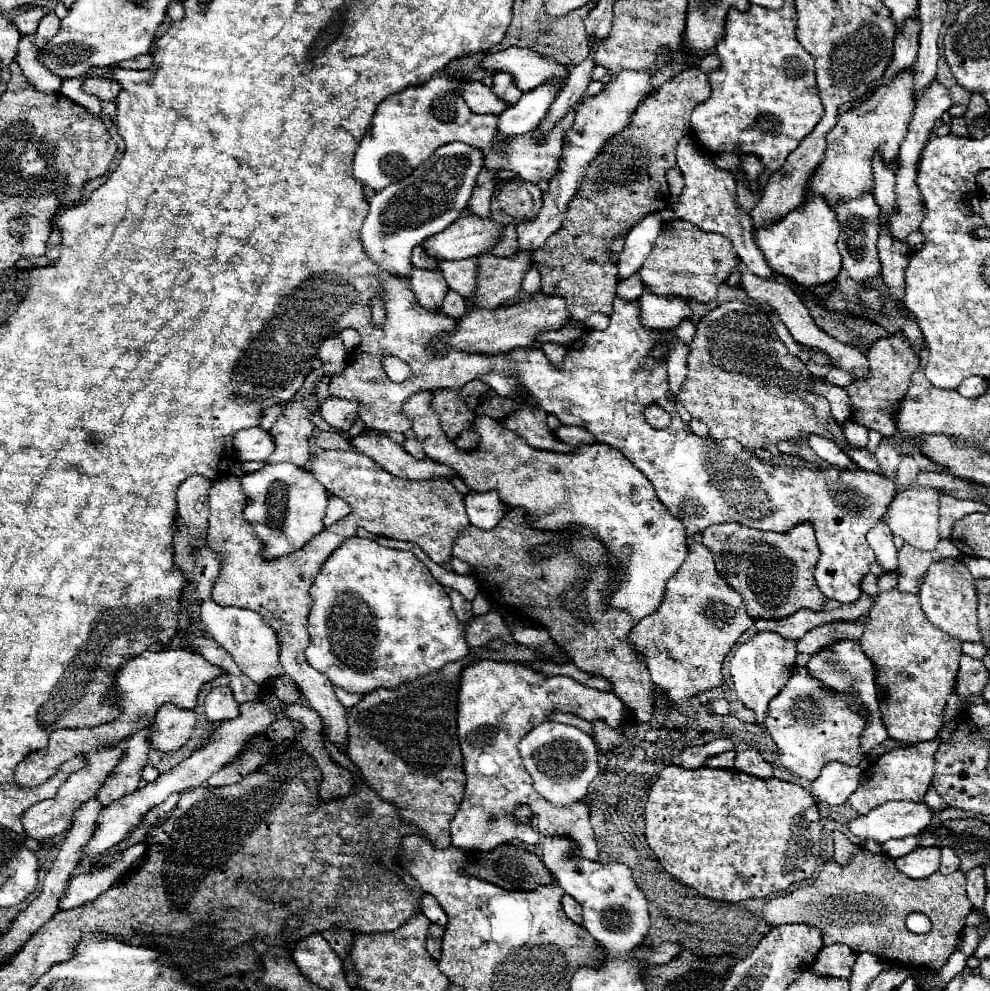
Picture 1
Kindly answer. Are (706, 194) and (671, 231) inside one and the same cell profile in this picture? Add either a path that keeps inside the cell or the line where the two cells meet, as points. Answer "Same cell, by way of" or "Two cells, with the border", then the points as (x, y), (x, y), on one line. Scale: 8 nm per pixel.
Two cells, with the border (678, 219), (690, 221), (704, 232), (718, 233), (727, 238), (734, 247), (737, 259)

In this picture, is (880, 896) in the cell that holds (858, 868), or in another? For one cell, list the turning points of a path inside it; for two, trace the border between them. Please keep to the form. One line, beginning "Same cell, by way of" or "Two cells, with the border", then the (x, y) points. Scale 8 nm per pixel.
Same cell, by way of (867, 884)

